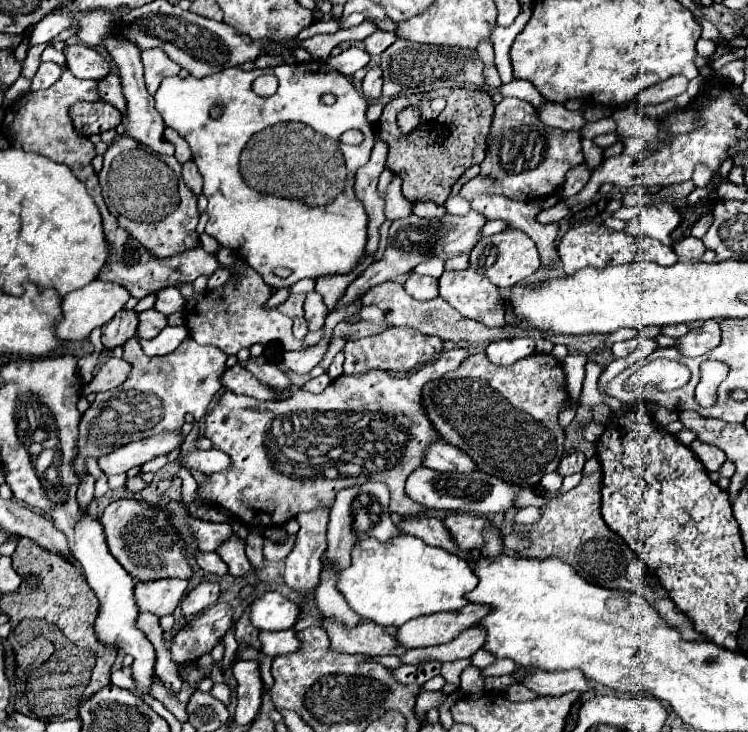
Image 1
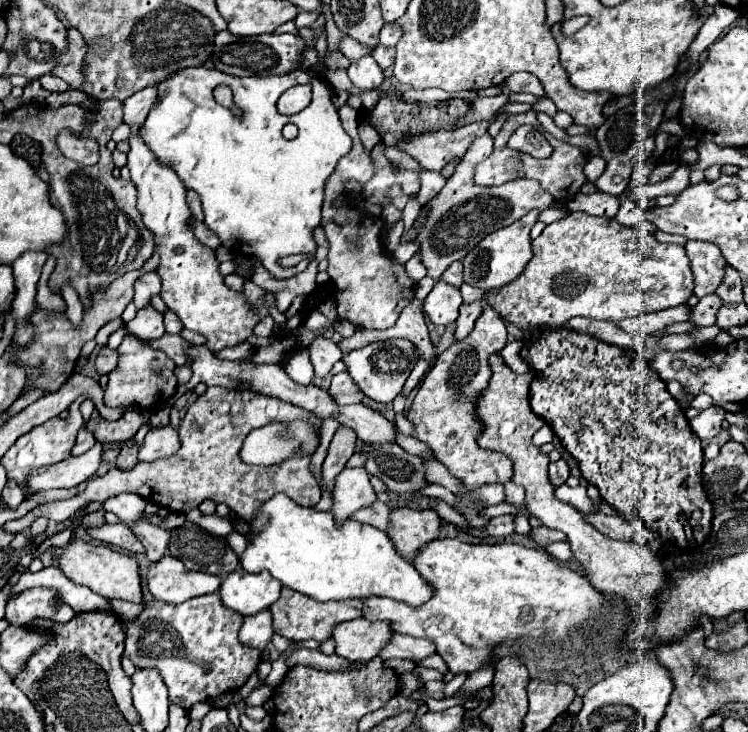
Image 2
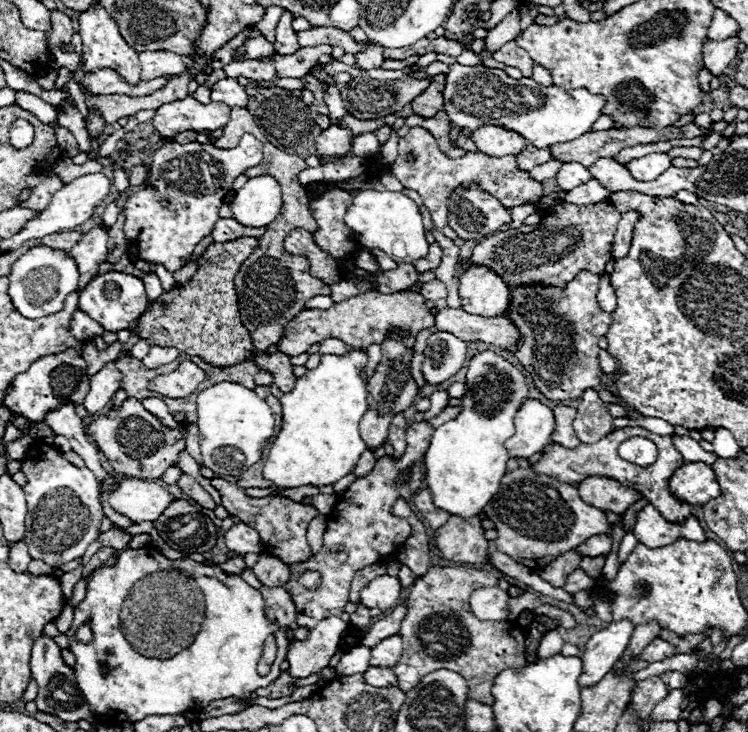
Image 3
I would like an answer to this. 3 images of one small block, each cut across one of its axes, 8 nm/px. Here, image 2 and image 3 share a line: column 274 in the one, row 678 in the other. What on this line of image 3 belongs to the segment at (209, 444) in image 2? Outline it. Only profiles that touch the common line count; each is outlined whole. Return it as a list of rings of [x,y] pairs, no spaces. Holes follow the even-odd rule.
[[[430,566],[424,576],[420,576],[408,596],[408,614],[402,620],[400,626],[400,636],[404,640],[404,652],[398,664],[394,666],[394,674],[398,676],[398,688],[402,692],[412,690],[422,676],[430,674],[436,670],[436,666],[450,668],[464,676],[468,680],[468,696],[482,702],[482,704],[492,704],[494,696],[490,692],[492,682],[498,672],[506,668],[522,668],[526,666],[526,656],[524,656],[524,636],[522,632],[512,624],[512,622],[486,622],[478,620],[472,610],[470,610],[470,594],[476,588],[482,586],[496,586],[498,578],[492,576],[486,570],[476,570],[476,568],[466,568],[466,566]]]

